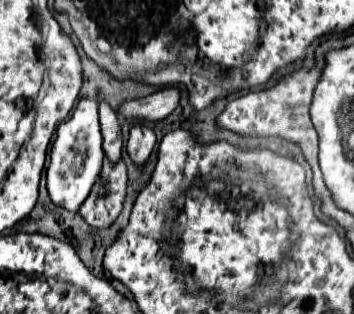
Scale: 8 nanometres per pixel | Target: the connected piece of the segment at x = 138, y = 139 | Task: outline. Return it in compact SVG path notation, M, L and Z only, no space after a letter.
M136 121L132 127L130 127L130 137L128 137L128 155L130 159L136 163L136 165L142 165L146 163L146 159L150 157L152 149L156 145L156 135L150 127L146 127L144 123Z

